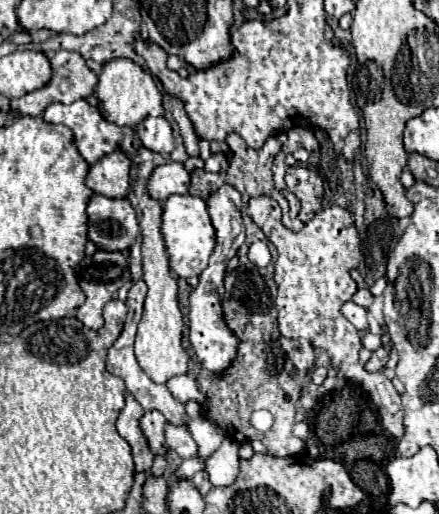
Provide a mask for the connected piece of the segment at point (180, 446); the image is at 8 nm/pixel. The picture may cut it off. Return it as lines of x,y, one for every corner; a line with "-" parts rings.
166,423
166,443
172,447
182,459
192,459
198,457
198,447
186,427
176,427

